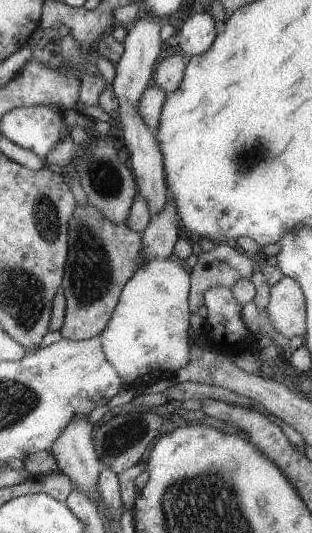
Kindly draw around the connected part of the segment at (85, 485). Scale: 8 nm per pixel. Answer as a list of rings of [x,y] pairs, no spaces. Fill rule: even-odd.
[[[75,418],[47,449],[54,457],[59,471],[75,482],[77,489],[98,500],[98,473],[102,471],[101,459],[94,449],[90,421]]]

